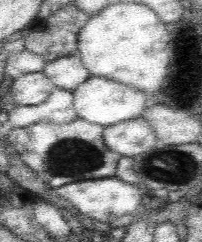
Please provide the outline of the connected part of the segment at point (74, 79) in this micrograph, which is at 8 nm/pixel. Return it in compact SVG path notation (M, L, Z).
M79 54L47 62L42 72L56 85L56 88L69 91L78 88L80 84L91 77L81 62Z

